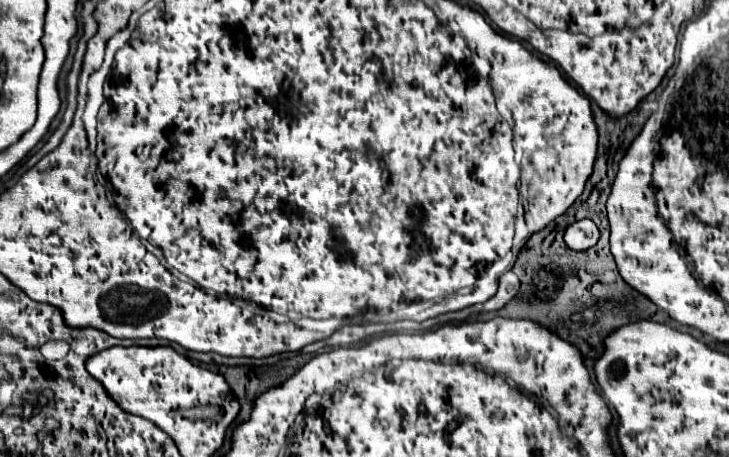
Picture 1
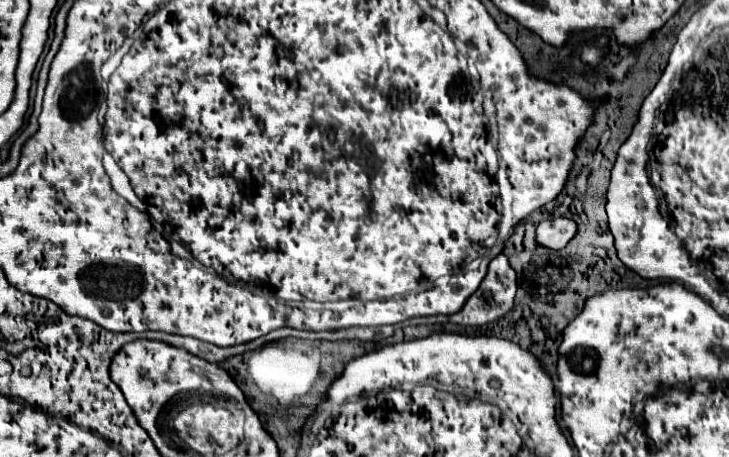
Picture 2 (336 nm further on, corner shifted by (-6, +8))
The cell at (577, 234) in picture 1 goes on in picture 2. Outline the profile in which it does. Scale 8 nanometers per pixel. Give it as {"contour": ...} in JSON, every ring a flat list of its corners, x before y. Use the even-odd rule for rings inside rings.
{"contour":[[557,217,543,221,537,227,537,243,549,249,563,249,577,235,577,223,567,217]]}

